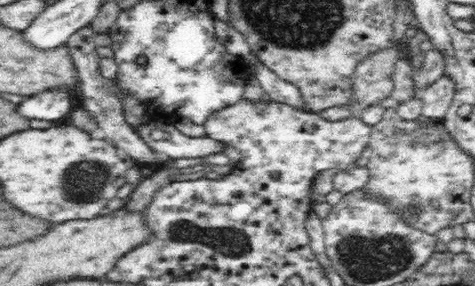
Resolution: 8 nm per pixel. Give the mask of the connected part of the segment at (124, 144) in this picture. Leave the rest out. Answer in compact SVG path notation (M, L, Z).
M91 24L76 30L66 42L69 50L71 51L71 56L73 57L73 62L77 67L79 78L81 79L81 106L89 108L93 116L99 118L99 132L95 132L97 138L107 138L111 142L115 142L115 146L119 146L129 158L133 158L133 162L140 164L146 169L158 169L160 167L165 167L170 164L171 159L165 156L163 153L155 152L149 148L148 144L145 144L141 137L133 132L131 125L125 122L125 117L123 117L122 109L122 99L117 97L111 81L106 79L101 74L101 69L99 68L99 60L101 57L97 53L97 44L95 44L95 36L97 33L91 27Z

